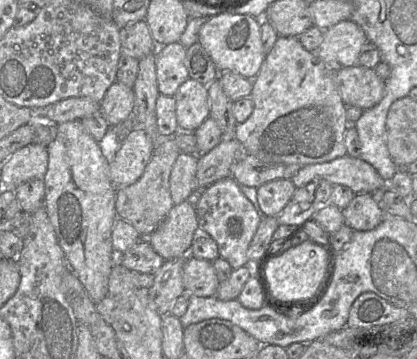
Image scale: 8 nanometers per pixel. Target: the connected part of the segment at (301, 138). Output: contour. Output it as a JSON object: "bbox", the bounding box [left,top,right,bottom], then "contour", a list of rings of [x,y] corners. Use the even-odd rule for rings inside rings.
{"bbox":[234,36,354,167],"contour":[[[279,36],[272,50],[265,56],[257,76],[252,80],[250,97],[254,109],[245,122],[237,123],[234,139],[243,145],[248,155],[272,165],[304,167],[348,155],[344,136],[348,126],[354,124],[349,124],[346,119],[347,106],[335,85],[336,72],[328,68],[315,53],[307,51],[297,37]]]}

